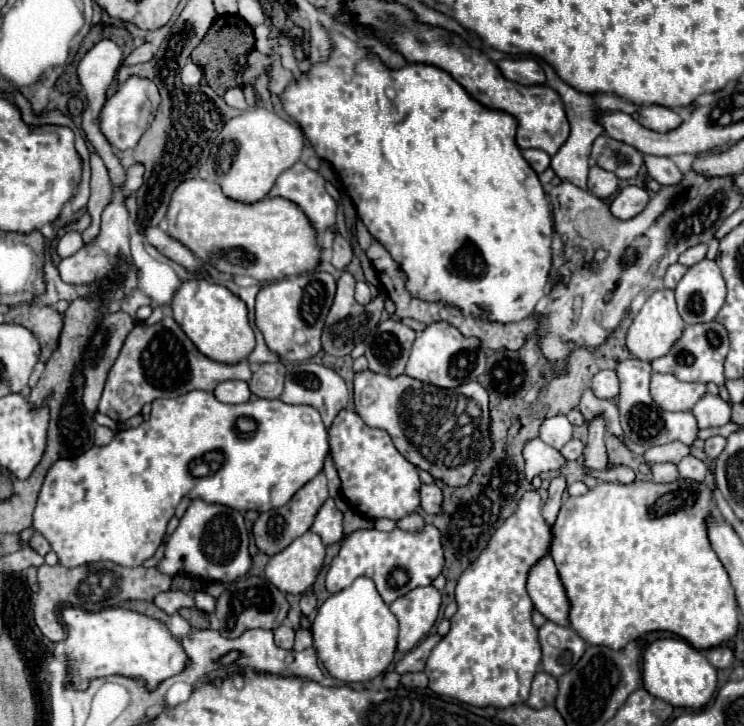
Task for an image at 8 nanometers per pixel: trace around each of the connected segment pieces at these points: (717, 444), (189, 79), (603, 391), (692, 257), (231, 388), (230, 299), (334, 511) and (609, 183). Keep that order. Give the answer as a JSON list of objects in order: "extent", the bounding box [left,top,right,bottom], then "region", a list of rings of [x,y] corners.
[{"extent":[704,436,724,460],"region":[[[714,436],[714,438],[708,438],[708,440],[706,440],[704,454],[706,454],[708,460],[716,460],[722,450],[724,450],[724,438],[722,438],[722,436]]]},{"extent":[182,62,202,84],"region":[[[188,62],[184,68],[182,68],[182,82],[184,84],[198,84],[202,80],[202,68],[194,62]]]},{"extent":[592,370,618,398],"region":[[[602,370],[592,378],[592,392],[598,398],[616,398],[618,396],[618,380],[614,370]]]},{"extent":[678,244,708,266],"region":[[[706,244],[692,246],[692,248],[688,248],[688,250],[678,258],[678,262],[680,262],[680,264],[684,264],[684,266],[692,266],[692,264],[700,262],[700,260],[706,256],[706,250],[708,250],[708,246],[706,246]]]},{"extent":[214,380,252,404],"region":[[[226,380],[226,382],[220,382],[214,390],[216,398],[218,400],[224,400],[226,404],[242,404],[242,402],[248,402],[252,392],[248,388],[248,382],[242,382],[242,380]]]},{"extent":[170,278,256,364],"region":[[[206,278],[184,280],[180,282],[180,288],[174,292],[170,308],[174,320],[186,332],[186,336],[196,344],[196,348],[204,352],[204,356],[220,360],[224,364],[236,364],[254,350],[256,340],[248,324],[246,304],[226,286],[212,284]]]},{"extent":[312,498,342,544],"region":[[[328,498],[316,514],[312,532],[316,532],[324,544],[336,544],[342,538],[342,512],[336,508],[334,498]]]},{"extent":[588,166,618,198],"region":[[[594,166],[590,168],[590,174],[588,174],[588,190],[598,196],[598,198],[610,198],[616,190],[618,190],[618,176],[614,172],[608,172],[608,170],[602,170],[600,166]]]}]

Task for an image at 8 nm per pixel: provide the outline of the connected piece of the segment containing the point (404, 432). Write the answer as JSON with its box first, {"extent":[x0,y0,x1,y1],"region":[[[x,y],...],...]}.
{"extent":[354,370,492,486],"region":[[[362,370],[354,374],[354,404],[358,416],[372,428],[386,430],[398,448],[398,452],[414,466],[430,472],[434,478],[446,482],[448,486],[464,486],[472,478],[472,472],[484,456],[492,450],[492,440],[488,436],[488,392],[478,382],[468,382],[456,388],[438,388],[424,384],[416,378],[400,374],[396,378],[386,374],[376,374],[372,370]]]}

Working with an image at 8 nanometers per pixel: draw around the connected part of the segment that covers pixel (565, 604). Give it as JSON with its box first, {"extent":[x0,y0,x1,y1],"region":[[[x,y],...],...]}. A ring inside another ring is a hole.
{"extent":[528,556,570,626],"region":[[[544,556],[544,560],[532,568],[528,576],[528,594],[540,614],[560,626],[570,626],[570,600],[550,556]]]}

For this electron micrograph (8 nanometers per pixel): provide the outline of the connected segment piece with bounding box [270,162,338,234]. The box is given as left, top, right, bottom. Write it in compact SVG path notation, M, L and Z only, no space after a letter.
M296 162L284 170L270 190L270 196L282 196L296 202L316 226L318 234L336 224L338 204L326 192L326 180L304 162Z

